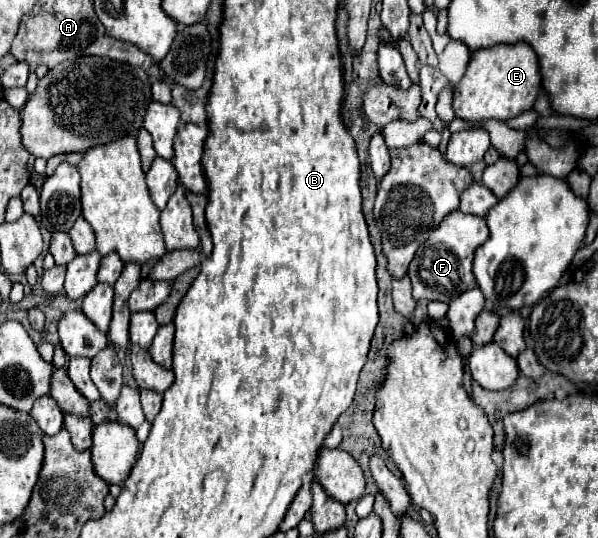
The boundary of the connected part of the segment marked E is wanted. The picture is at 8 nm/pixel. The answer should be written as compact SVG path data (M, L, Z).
M527 43L515 45L493 45L477 49L471 55L463 79L453 89L453 111L455 117L475 123L483 119L507 121L511 117L529 111L541 89L539 59Z

